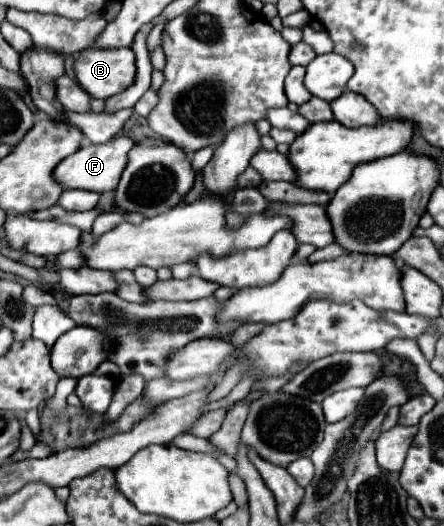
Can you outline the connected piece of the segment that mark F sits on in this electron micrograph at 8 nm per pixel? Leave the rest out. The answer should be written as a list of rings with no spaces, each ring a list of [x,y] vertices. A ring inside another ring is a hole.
[[[115,136],[113,140],[105,144],[89,144],[79,148],[73,156],[67,156],[57,168],[55,176],[59,184],[65,188],[79,188],[79,190],[91,190],[91,192],[111,192],[117,188],[119,178],[127,164],[127,154],[135,146],[135,142],[127,136]]]

